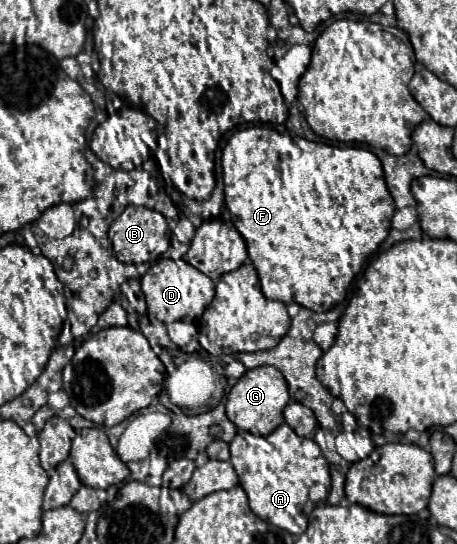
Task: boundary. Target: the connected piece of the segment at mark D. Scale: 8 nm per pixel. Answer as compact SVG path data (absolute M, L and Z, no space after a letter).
M161 258L145 272L145 276L141 278L141 290L147 300L147 312L165 324L189 318L199 320L215 296L215 284L211 282L209 276L199 272L185 260L167 260L167 258Z

